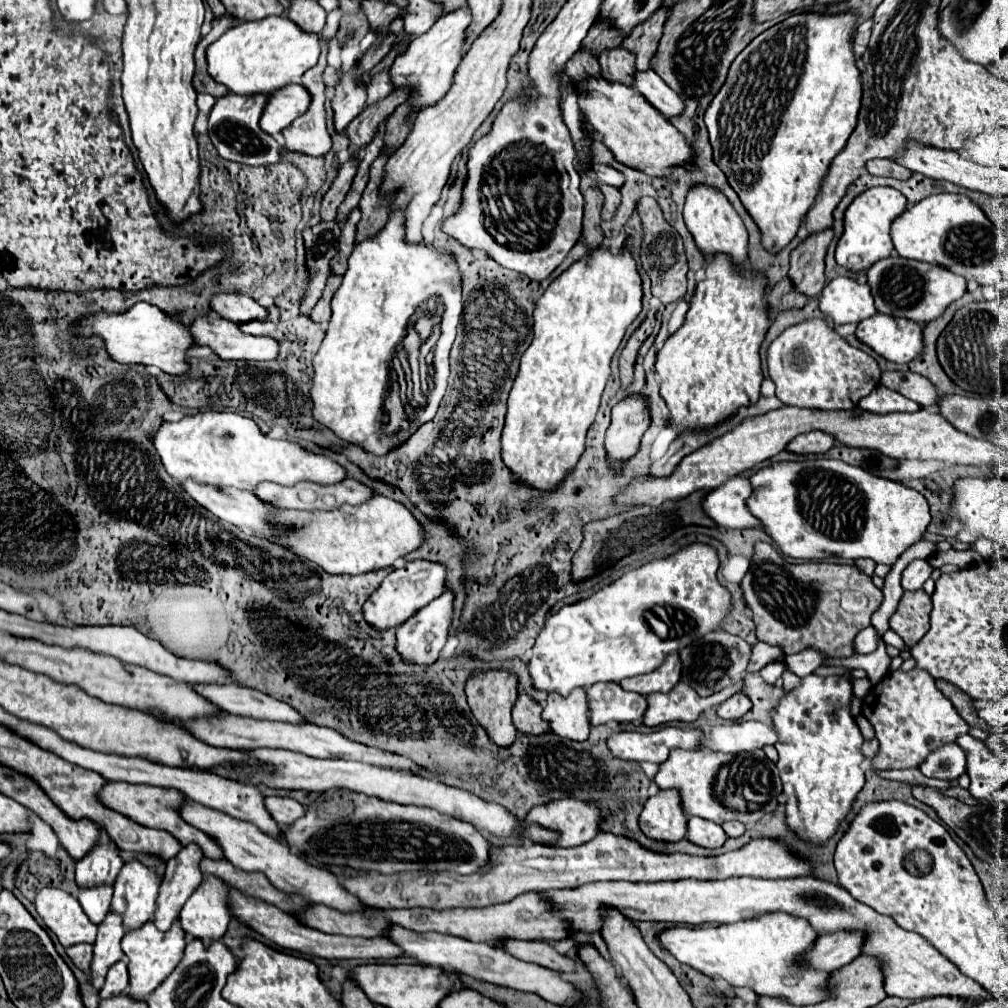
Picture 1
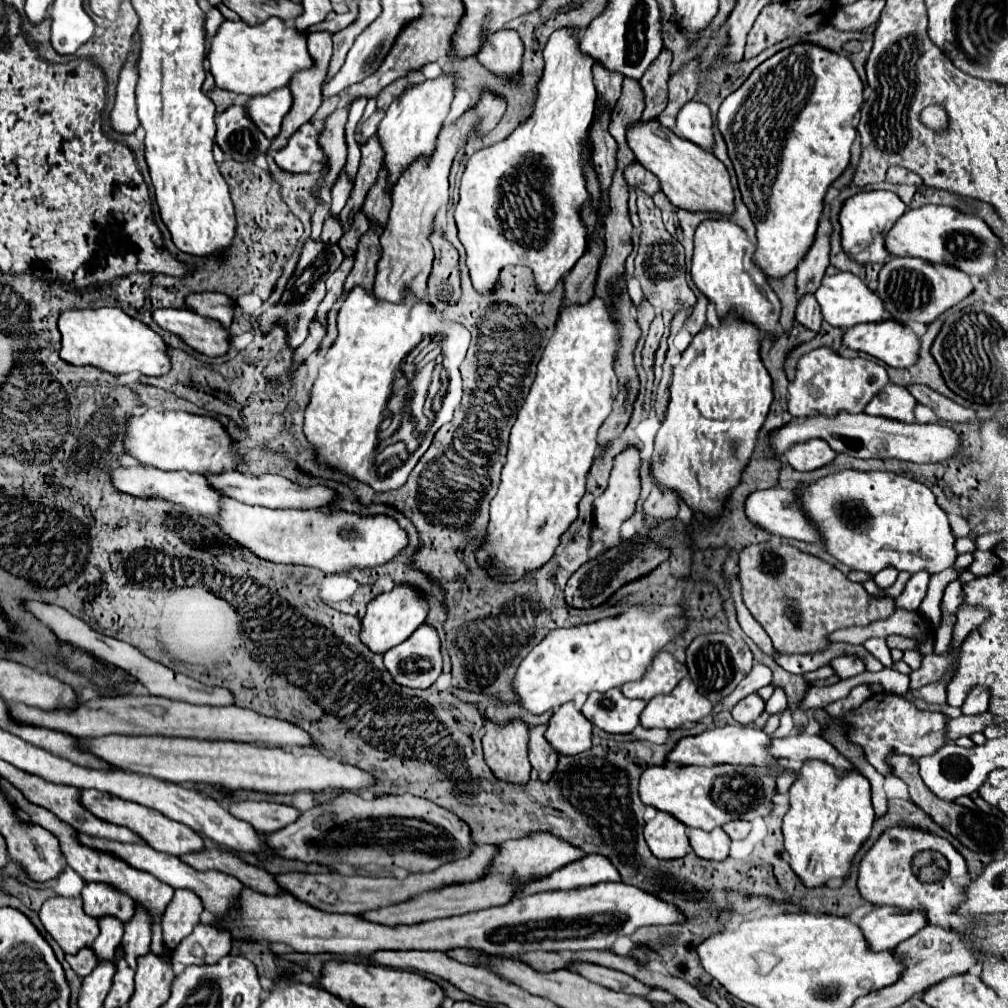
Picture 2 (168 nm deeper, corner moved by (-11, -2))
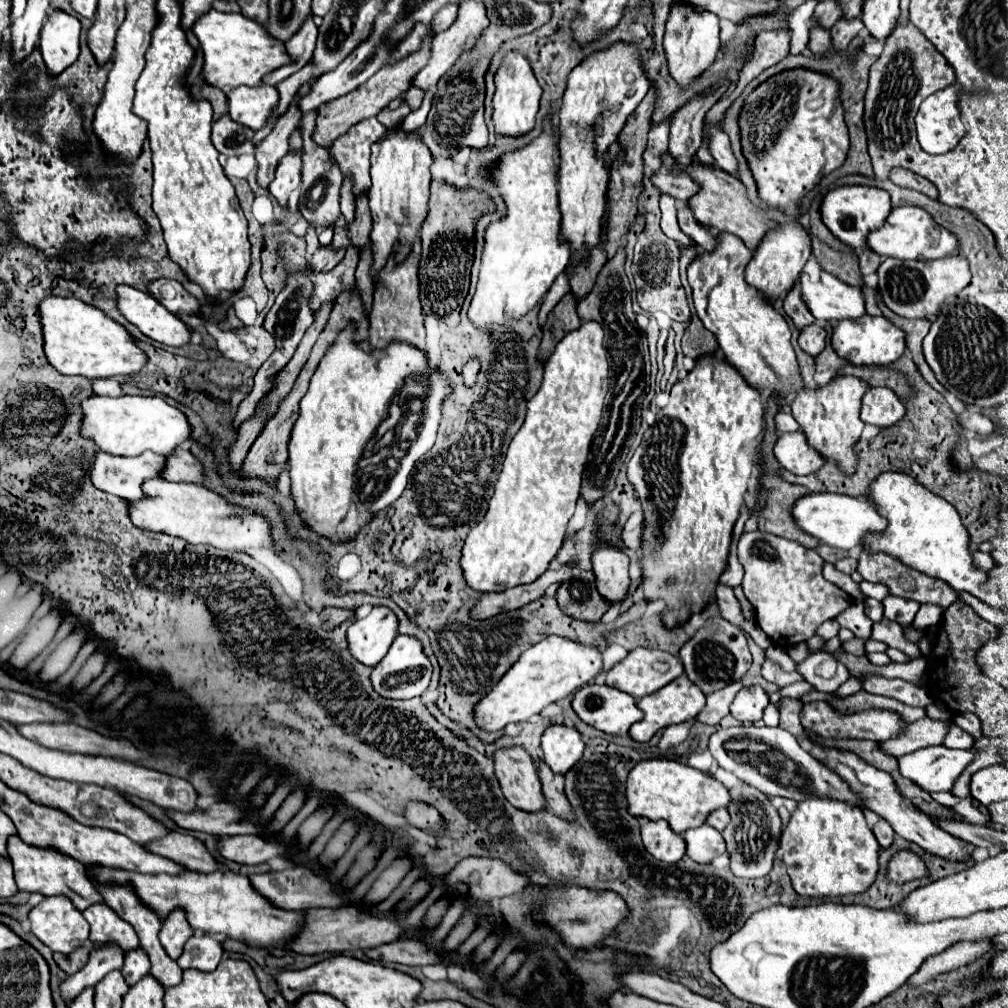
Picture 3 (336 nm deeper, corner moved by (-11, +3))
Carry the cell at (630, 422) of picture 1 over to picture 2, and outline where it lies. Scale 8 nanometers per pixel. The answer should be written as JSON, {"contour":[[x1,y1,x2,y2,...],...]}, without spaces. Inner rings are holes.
{"contour":[[628,448,622,454,616,456,614,460,614,470,610,476,610,484,602,496,594,500,594,520,592,520,592,530,590,530,590,540,592,544,600,542,602,552,620,546,620,526,624,520,628,520,634,510,636,510,636,498,640,494,640,478,638,478,638,462,640,462,640,452,636,448]]}

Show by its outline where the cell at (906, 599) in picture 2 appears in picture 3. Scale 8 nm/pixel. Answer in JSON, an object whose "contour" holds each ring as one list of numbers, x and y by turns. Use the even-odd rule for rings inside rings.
{"contour":[[888,595,882,603,884,603,888,619,900,621,902,625,912,623,916,611,920,609,920,605,916,605,916,601,904,601,904,597,890,597]]}

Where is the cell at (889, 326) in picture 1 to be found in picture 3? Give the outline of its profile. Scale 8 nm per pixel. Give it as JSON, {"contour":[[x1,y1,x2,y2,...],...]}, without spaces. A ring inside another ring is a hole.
{"contour":[[864,315,860,319,852,319,852,321,840,321,834,327,834,335,832,335,832,347,836,349,836,353,844,359,848,359,850,363,862,365,862,363,874,363,874,365,890,365,896,359,900,359,906,351,906,335,900,327,896,327,892,321,888,321,886,317,872,317,872,315]]}

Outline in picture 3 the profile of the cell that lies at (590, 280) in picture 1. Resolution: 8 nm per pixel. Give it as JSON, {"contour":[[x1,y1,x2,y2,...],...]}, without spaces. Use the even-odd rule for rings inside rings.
{"contour":[[586,321,578,329,570,331,568,337,564,337,556,345,554,353,548,357,544,365,542,385,538,393,528,401,524,425,514,435,504,457,502,473,494,485,494,495,488,503,488,511,484,519,466,537,460,563,464,569,466,583,472,589,488,593,504,591,520,583,530,583,548,569,548,563,560,551,560,545,566,535,566,525,574,515,574,507,580,497,580,483,590,453,590,443,604,411,604,377,608,377,604,329,598,321]]}

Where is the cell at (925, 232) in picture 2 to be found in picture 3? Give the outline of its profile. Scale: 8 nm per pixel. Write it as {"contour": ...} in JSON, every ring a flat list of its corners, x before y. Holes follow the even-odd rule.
{"contour":[[894,207,886,223,868,235,868,247,878,255,896,259,940,259,960,251,960,239,942,225,932,221,932,215,918,207]]}

